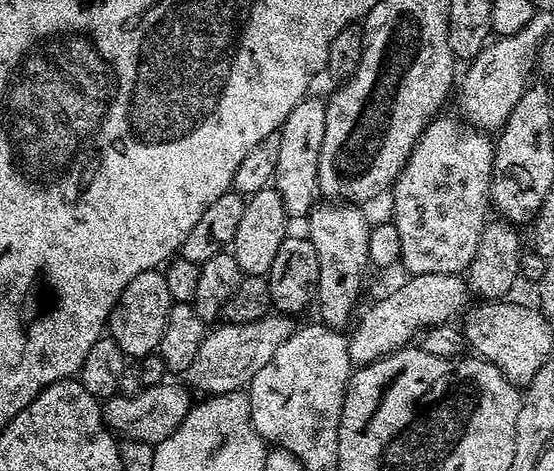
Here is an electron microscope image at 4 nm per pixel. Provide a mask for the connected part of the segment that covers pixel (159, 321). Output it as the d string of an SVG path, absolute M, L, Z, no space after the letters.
M159 269L138 273L129 287L125 287L118 305L113 307L109 318L109 336L129 359L138 359L156 352L161 343L161 335L165 335L165 323L169 323L172 304L169 283Z

